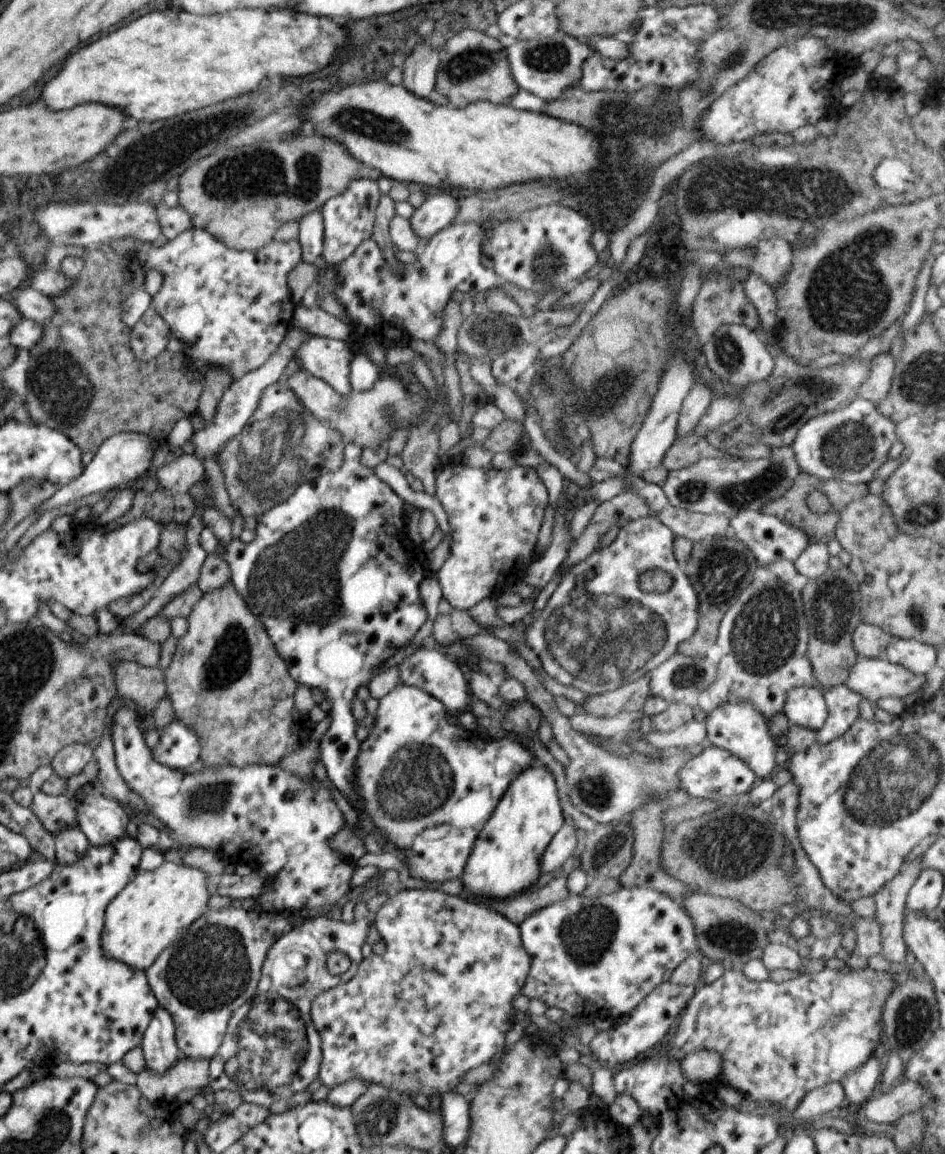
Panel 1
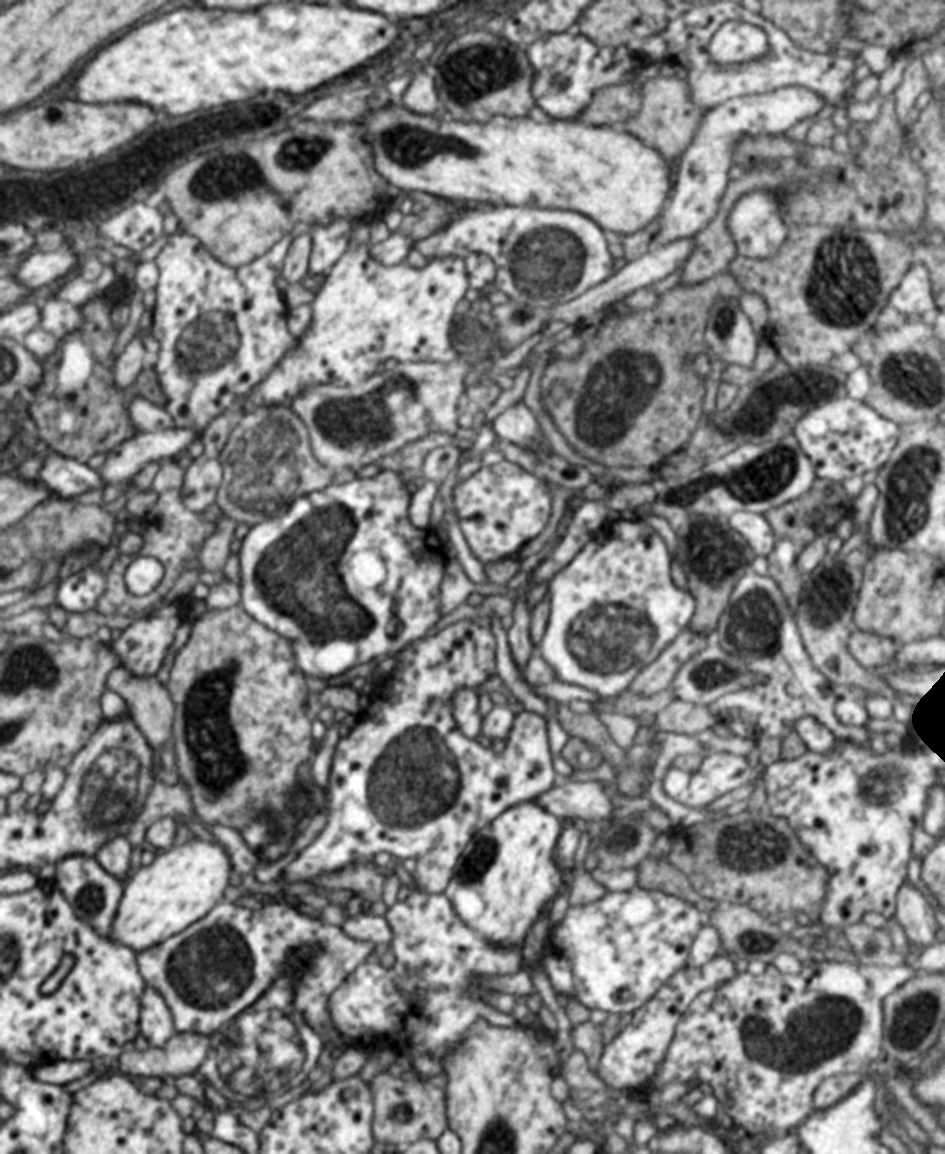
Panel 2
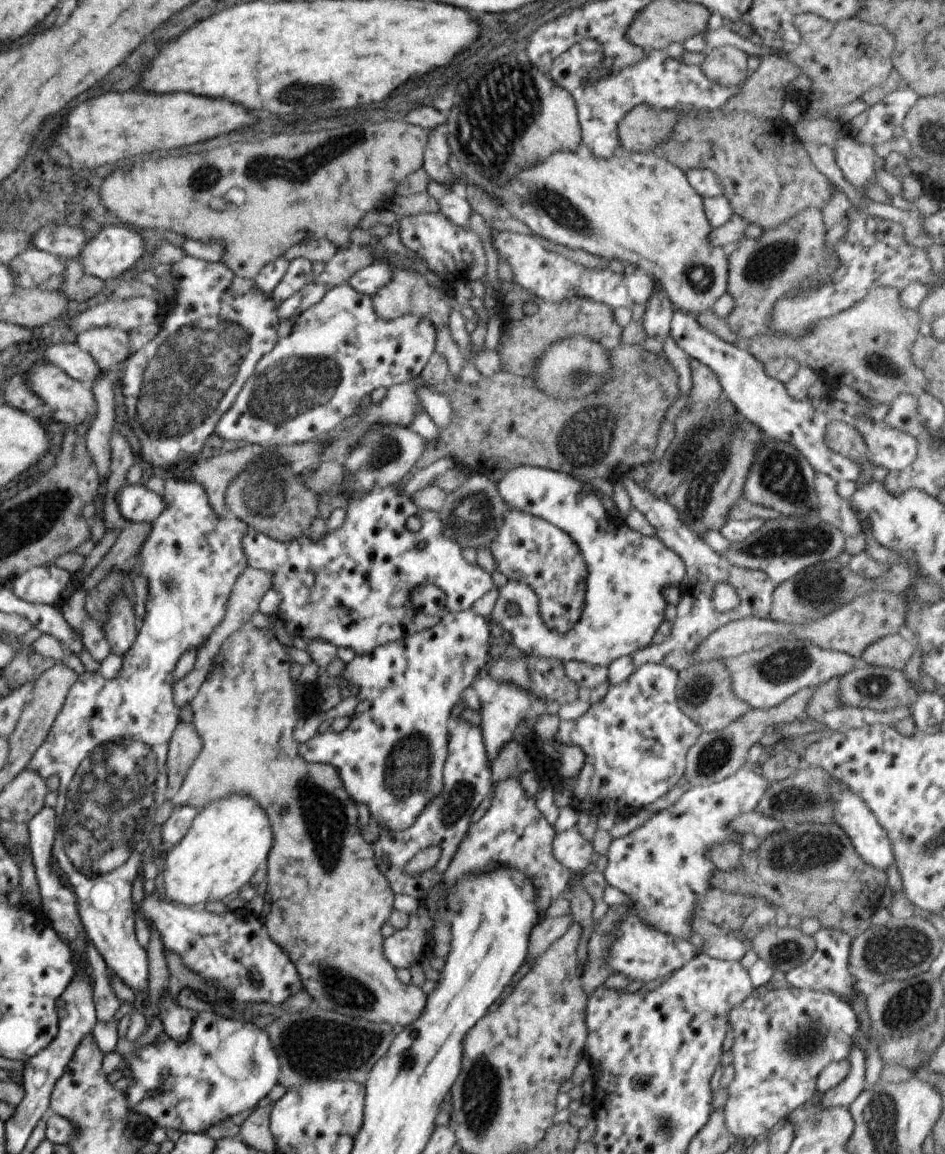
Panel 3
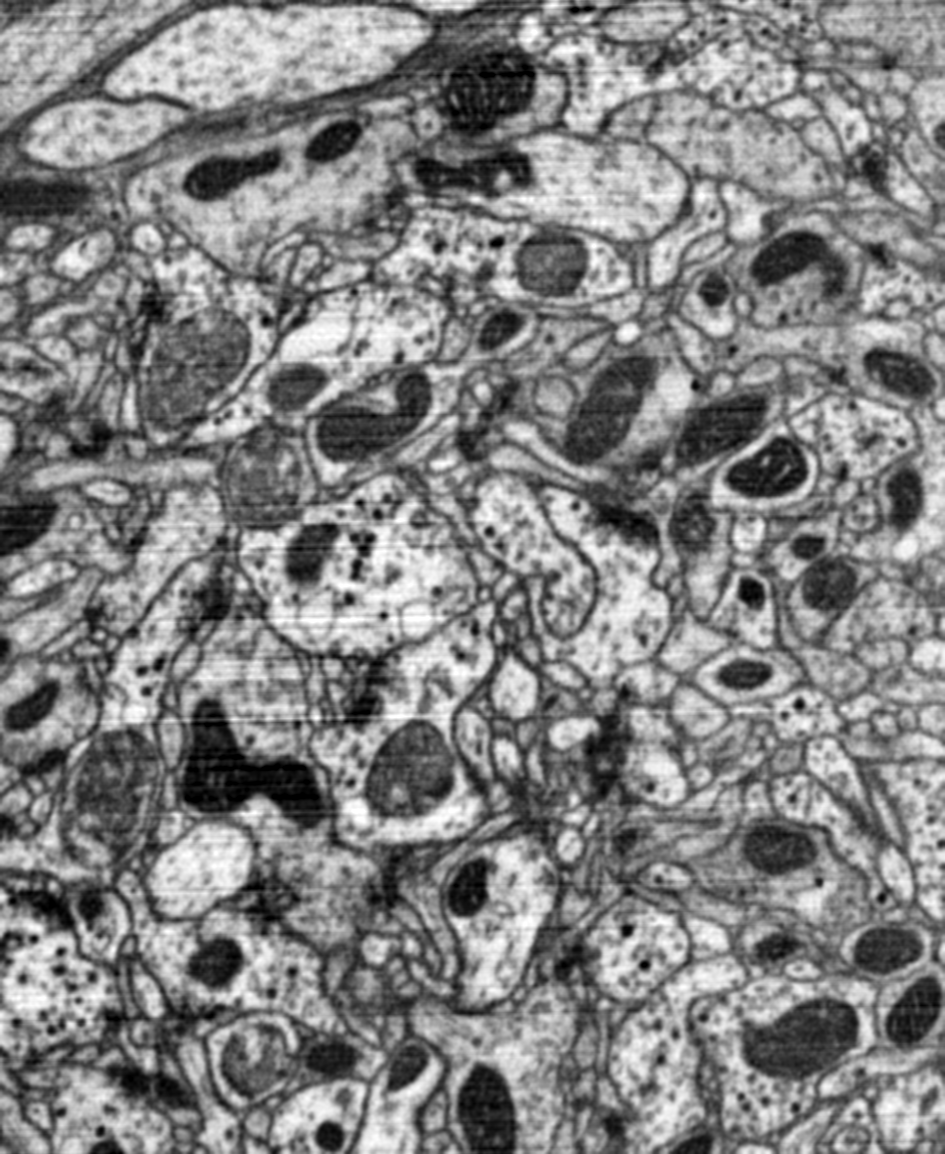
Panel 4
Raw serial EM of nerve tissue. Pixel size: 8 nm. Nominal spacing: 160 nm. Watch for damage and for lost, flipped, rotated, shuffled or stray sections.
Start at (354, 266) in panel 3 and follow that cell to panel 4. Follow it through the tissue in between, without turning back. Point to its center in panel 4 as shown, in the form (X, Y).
(374, 246)

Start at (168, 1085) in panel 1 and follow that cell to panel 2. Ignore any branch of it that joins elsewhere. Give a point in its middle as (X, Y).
(184, 1054)

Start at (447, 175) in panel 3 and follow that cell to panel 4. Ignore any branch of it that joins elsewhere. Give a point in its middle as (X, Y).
(427, 121)

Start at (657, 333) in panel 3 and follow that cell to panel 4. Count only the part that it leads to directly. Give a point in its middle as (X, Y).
(707, 215)

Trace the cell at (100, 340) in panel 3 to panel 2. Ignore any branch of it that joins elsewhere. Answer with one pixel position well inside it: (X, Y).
(59, 318)

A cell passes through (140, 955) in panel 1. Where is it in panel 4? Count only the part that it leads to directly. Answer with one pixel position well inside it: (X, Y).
(213, 862)

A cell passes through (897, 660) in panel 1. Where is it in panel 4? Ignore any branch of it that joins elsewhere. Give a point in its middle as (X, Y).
(935, 656)

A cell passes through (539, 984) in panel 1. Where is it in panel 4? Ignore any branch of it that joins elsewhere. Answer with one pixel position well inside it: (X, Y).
(631, 950)

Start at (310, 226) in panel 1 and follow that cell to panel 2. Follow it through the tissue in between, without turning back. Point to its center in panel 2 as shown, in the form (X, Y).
(295, 271)

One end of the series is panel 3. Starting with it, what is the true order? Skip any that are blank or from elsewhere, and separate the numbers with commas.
3, 4, 2, 1

